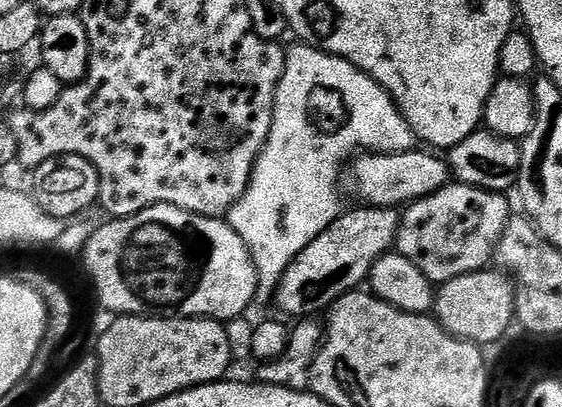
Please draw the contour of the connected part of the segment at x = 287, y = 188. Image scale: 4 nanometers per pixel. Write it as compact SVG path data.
M290 45L285 51L285 67L275 92L275 108L267 144L253 165L247 192L243 192L227 215L229 226L239 232L243 244L247 244L251 252L257 273L258 303L274 301L279 280L295 256L299 256L299 252L303 252L303 248L307 248L315 236L319 236L343 213L337 177L340 174L342 177L343 167L351 156L358 152L391 154L402 149L403 119L392 96L381 85L355 68L355 64L339 56L327 54L316 46L296 45Z

